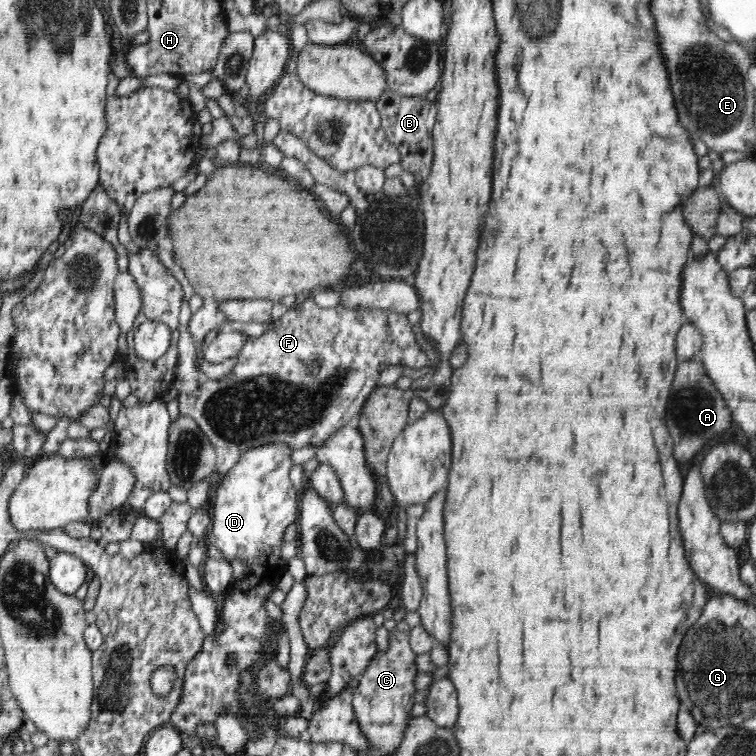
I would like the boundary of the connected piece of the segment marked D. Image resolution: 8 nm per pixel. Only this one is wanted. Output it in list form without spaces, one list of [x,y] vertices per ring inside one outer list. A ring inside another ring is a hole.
[[[279,443],[272,445],[258,446],[256,449],[248,450],[248,453],[242,454],[238,462],[224,475],[216,490],[216,499],[214,500],[214,510],[212,512],[213,522],[212,530],[208,534],[210,545],[214,545],[224,556],[224,560],[240,560],[246,564],[246,576],[232,586],[232,592],[226,592],[222,600],[222,624],[224,630],[222,634],[214,632],[212,636],[206,636],[201,644],[201,650],[198,651],[187,664],[185,674],[183,675],[182,698],[175,706],[170,715],[169,722],[181,734],[196,735],[196,730],[202,724],[214,724],[218,714],[222,710],[228,710],[240,720],[244,726],[246,734],[250,740],[262,738],[262,726],[258,726],[246,708],[246,700],[240,698],[240,674],[249,666],[260,664],[268,652],[272,652],[272,618],[268,615],[264,607],[264,600],[271,598],[272,592],[277,590],[278,582],[282,576],[287,573],[287,562],[282,559],[282,546],[284,543],[284,532],[290,524],[297,523],[300,514],[300,494],[290,481],[290,468],[292,460],[290,455],[292,448]],[[228,654],[234,654],[235,663],[230,665],[226,662]]]

